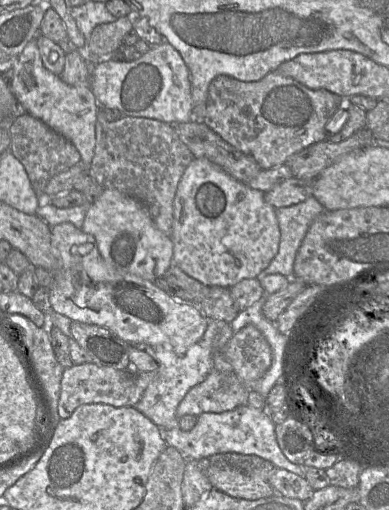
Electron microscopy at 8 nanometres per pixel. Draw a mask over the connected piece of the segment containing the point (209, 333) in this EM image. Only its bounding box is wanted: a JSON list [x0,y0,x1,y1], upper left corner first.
[134,320,307,478]

